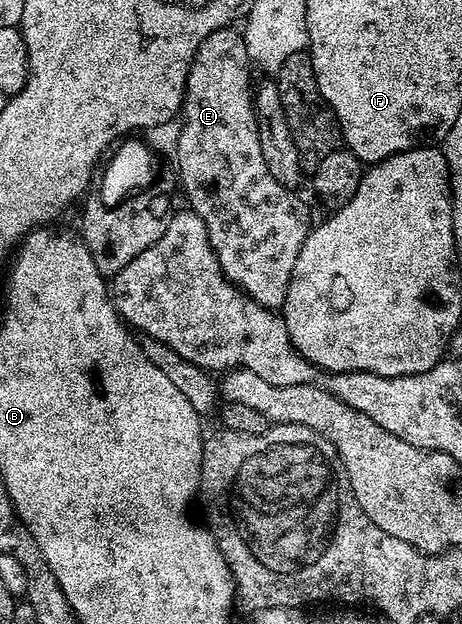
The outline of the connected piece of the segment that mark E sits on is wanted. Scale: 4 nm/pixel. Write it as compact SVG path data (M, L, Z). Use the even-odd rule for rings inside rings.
M229 26L214 30L200 43L198 50L194 54L192 65L188 71L188 81L184 87L184 103L182 105L182 117L184 116L184 120L181 119L179 121L180 133L178 134L174 159L176 159L176 168L180 171L180 184L184 187L184 196L188 199L187 207L191 211L196 212L198 218L202 218L202 222L206 226L206 234L210 238L210 246L218 258L220 268L223 270L226 279L264 308L280 310L284 306L286 290L294 270L294 262L298 262L298 254L302 250L302 242L306 242L310 231L308 208L296 197L297 193L293 189L282 186L282 182L278 182L278 178L274 178L274 174L270 174L270 170L266 170L266 158L262 158L262 142L260 141L258 126L256 125L254 80L252 84L252 76L248 73L248 68L250 69L248 41L241 33L239 36L234 29L235 27Z

